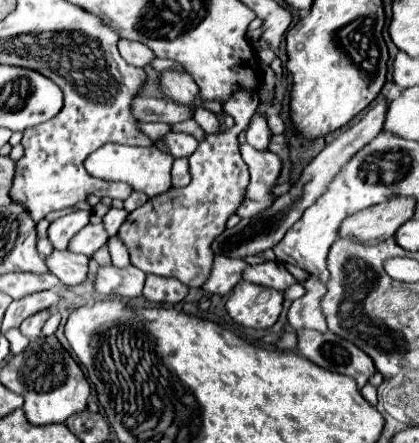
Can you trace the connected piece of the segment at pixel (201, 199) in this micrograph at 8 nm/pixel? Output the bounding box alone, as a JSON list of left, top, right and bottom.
[118,93,258,287]

